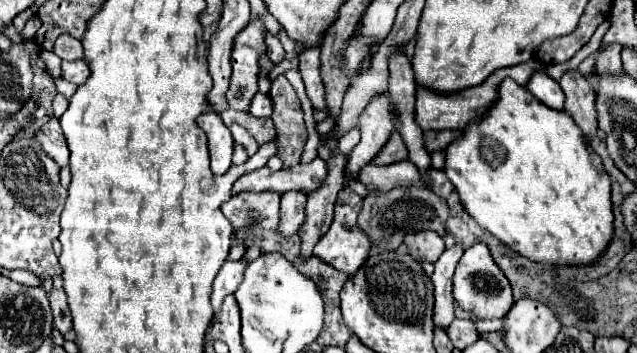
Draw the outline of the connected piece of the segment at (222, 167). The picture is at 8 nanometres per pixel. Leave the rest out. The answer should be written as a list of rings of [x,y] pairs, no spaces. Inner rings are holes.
[[[205,112],[197,118],[197,124],[205,130],[209,140],[209,158],[213,174],[225,174],[231,166],[233,138],[217,112]]]

